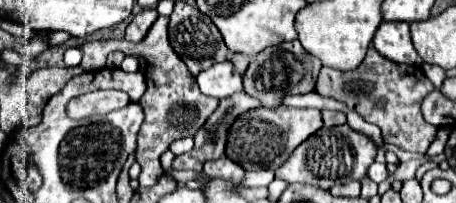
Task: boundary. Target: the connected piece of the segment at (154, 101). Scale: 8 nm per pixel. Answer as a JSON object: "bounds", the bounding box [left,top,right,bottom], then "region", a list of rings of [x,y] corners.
{"bounds":[81,16,219,186],"region":[[[159,16],[155,20],[155,24],[151,26],[145,42],[139,42],[139,44],[133,44],[127,40],[99,40],[99,42],[87,42],[85,46],[81,46],[81,50],[83,50],[81,68],[85,68],[87,72],[103,68],[107,56],[115,50],[121,50],[125,56],[143,58],[147,62],[147,68],[149,68],[145,74],[147,90],[139,100],[139,106],[145,112],[145,122],[139,130],[137,154],[135,154],[137,162],[141,164],[141,176],[139,176],[141,186],[153,186],[153,182],[157,182],[157,178],[163,174],[159,156],[171,146],[171,142],[177,138],[185,138],[185,136],[195,138],[197,130],[205,124],[205,120],[219,106],[217,98],[209,98],[209,96],[201,94],[201,90],[195,82],[195,76],[187,70],[187,66],[181,62],[181,58],[169,46],[167,22],[169,22],[167,16]]]}

